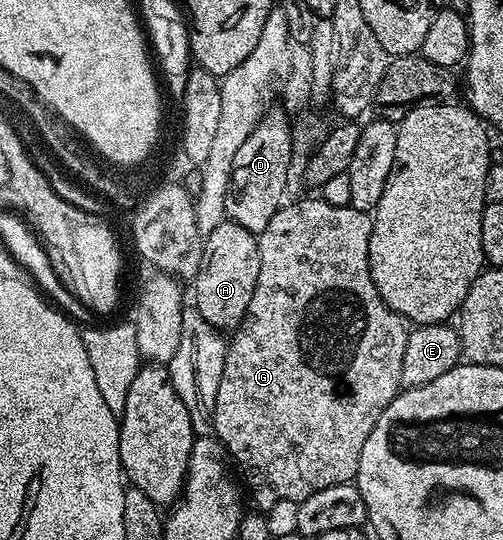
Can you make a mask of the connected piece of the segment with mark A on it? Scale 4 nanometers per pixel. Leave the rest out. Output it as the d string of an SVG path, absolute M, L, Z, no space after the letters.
M227 219L206 234L203 241L200 269L193 278L196 312L218 331L236 330L247 315L247 307L251 307L251 295L255 295L255 283L258 279L257 237Z

